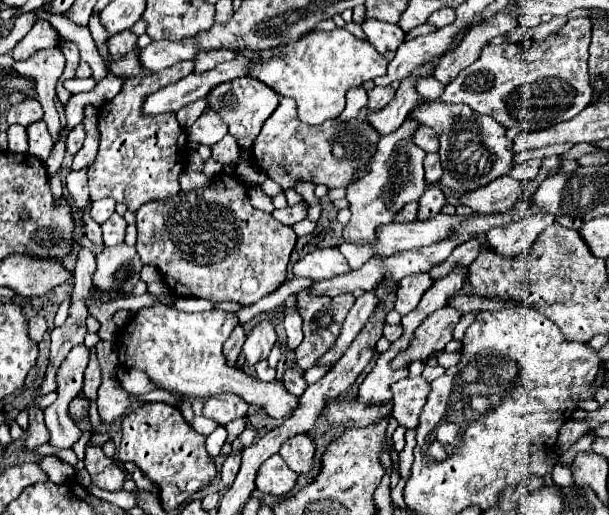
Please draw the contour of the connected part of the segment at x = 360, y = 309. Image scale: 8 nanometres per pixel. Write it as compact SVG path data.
M364 292L360 298L356 298L356 304L348 312L348 318L340 330L338 340L334 342L332 350L328 350L328 354L320 356L316 366L334 366L346 354L348 346L352 346L352 342L358 338L360 330L366 326L368 318L372 316L376 304L378 304L378 298L372 292Z

